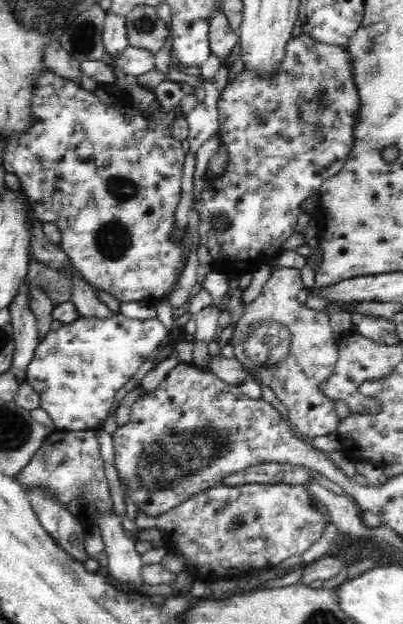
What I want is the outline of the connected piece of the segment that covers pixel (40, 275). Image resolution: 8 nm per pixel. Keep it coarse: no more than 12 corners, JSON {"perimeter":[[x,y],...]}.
{"perimeter":[[31,253],[27,282],[53,307],[71,299],[71,280],[37,262]]}

